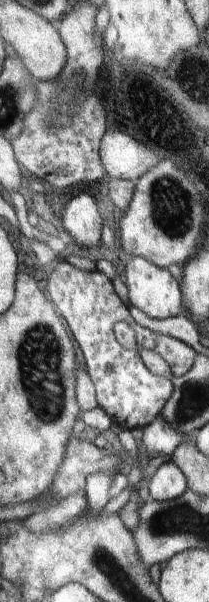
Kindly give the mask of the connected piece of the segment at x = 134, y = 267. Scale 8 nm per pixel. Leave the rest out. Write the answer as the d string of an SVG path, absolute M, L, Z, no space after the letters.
M134 256L125 266L125 284L131 305L152 319L165 320L181 316L185 312L181 287L167 268L159 268L147 259Z

